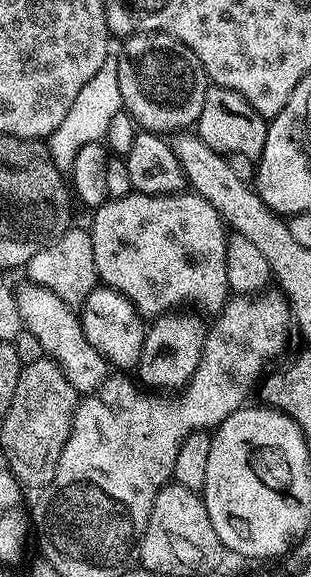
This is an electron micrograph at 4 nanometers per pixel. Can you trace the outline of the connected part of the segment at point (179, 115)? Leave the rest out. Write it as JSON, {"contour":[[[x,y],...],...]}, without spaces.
{"contour":[[[133,34],[130,38],[122,43],[123,51],[117,54],[119,63],[117,64],[117,84],[121,88],[121,100],[123,101],[123,110],[130,114],[131,119],[140,131],[148,134],[158,134],[160,136],[171,136],[176,132],[183,132],[186,126],[194,127],[201,116],[201,108],[205,108],[205,96],[207,95],[207,87],[209,79],[205,68],[201,64],[201,60],[197,60],[197,56],[184,44],[181,40],[177,40],[168,34]]]}

